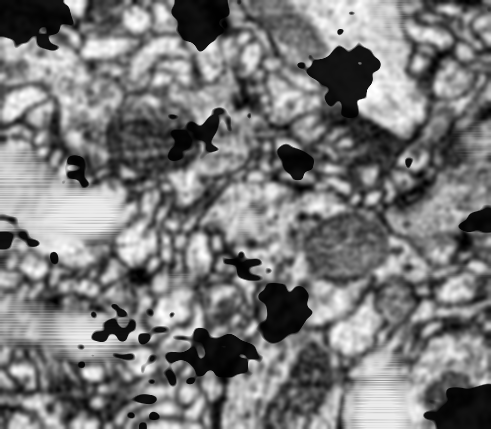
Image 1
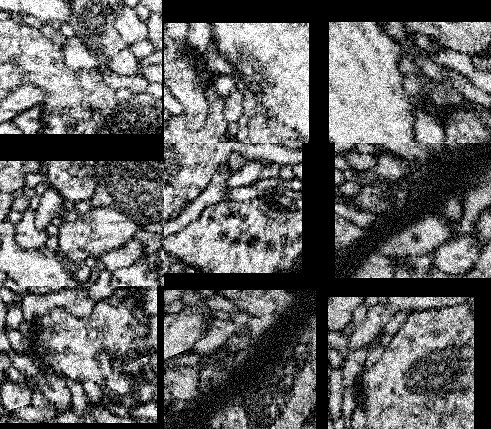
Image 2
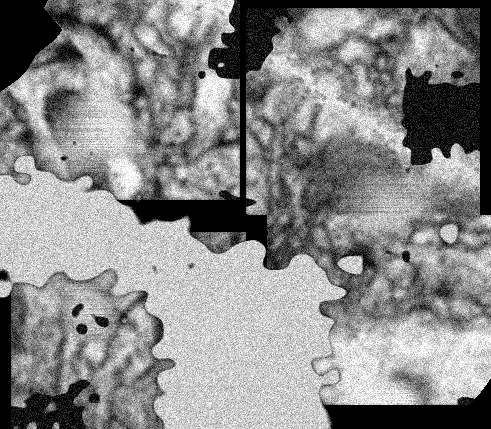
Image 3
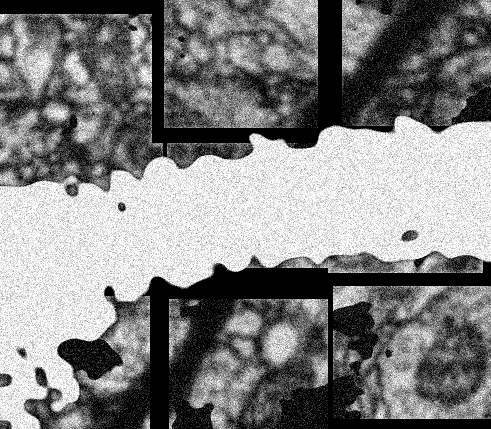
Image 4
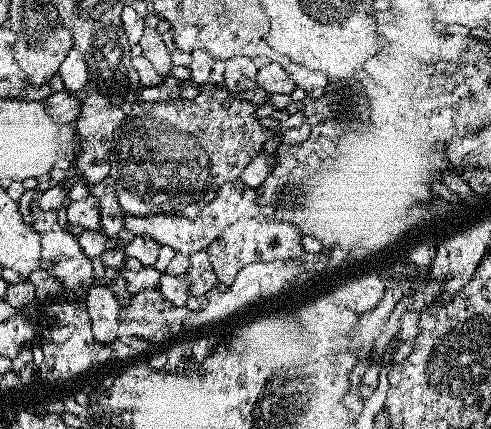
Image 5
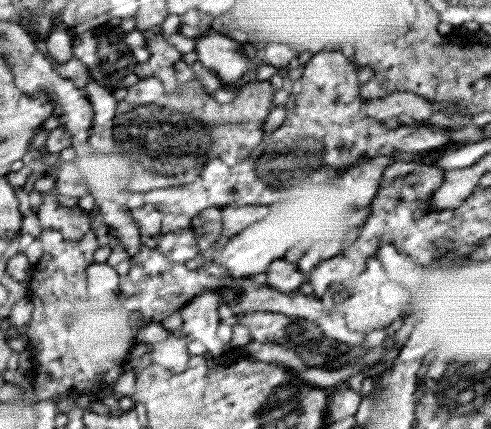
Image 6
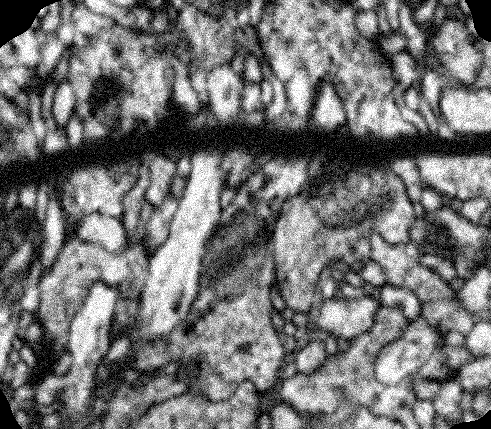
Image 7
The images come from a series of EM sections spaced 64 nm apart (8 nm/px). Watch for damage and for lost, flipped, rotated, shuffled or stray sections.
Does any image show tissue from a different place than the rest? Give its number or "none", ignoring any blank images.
none

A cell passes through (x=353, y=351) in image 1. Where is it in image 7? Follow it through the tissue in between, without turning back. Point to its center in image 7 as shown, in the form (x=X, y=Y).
(x=97, y=182)

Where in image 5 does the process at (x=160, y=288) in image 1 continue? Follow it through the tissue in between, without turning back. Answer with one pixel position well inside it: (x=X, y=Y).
(x=174, y=289)

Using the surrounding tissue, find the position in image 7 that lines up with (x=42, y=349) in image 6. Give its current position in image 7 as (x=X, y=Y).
(x=335, y=5)

